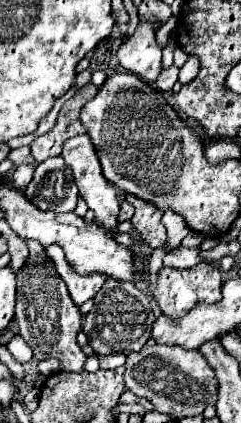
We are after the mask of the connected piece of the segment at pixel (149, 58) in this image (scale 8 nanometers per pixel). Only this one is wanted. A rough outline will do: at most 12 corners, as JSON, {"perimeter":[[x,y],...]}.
{"perimeter":[[151,24],[121,44],[117,58],[127,72],[155,82],[163,70]]}

